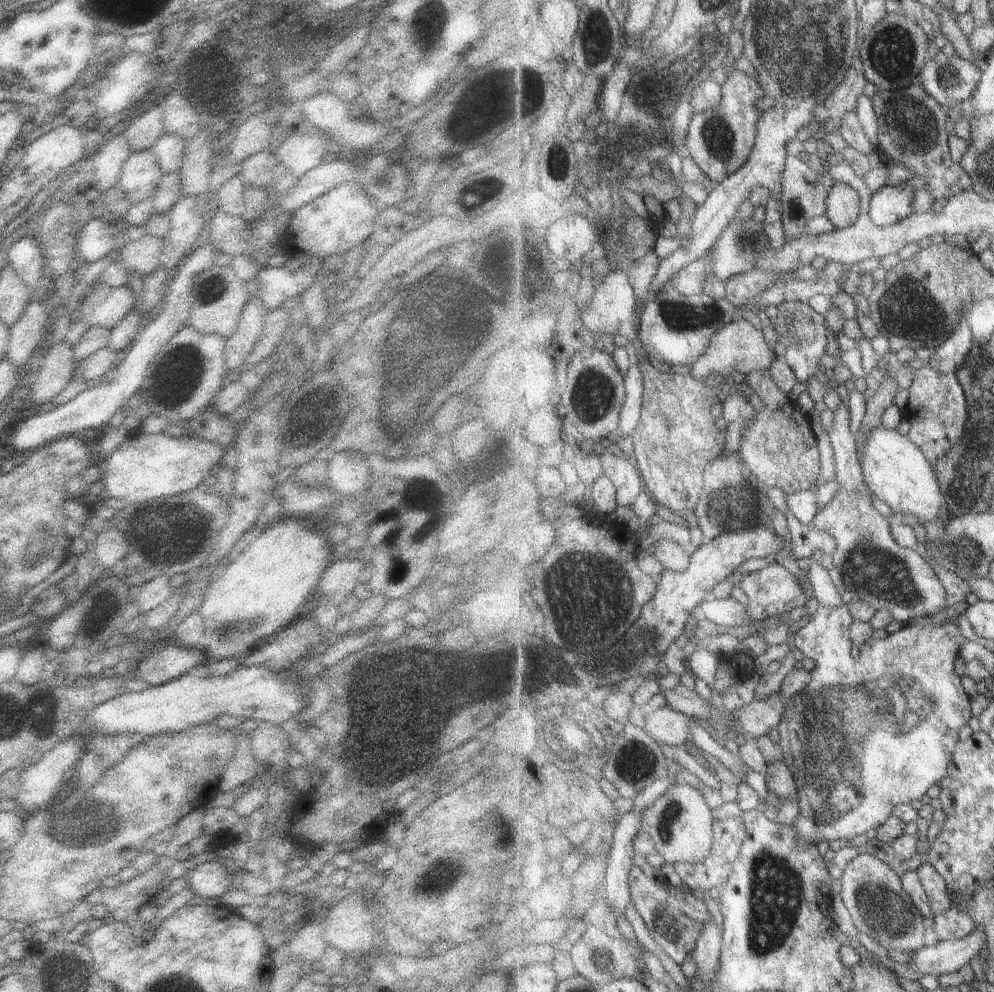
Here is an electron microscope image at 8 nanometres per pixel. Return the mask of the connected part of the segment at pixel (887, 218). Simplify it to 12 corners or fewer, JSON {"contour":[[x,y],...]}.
{"contour":[[885,185],[869,219],[891,226],[914,212],[915,188]]}

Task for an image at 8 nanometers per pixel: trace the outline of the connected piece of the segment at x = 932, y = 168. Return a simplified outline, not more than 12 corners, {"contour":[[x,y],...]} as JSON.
{"contour":[[923,86],[871,90],[879,154],[940,206],[972,189],[949,114]]}

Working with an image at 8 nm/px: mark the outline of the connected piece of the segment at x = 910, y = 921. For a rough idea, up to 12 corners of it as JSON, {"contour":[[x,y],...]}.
{"contour":[[869,853],[843,871],[855,926],[885,950],[929,942],[893,865]]}

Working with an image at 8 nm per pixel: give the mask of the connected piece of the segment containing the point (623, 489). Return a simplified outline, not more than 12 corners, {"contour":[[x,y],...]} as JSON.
{"contour":[[622,455],[607,464],[617,500],[630,506],[643,492],[643,475]]}

